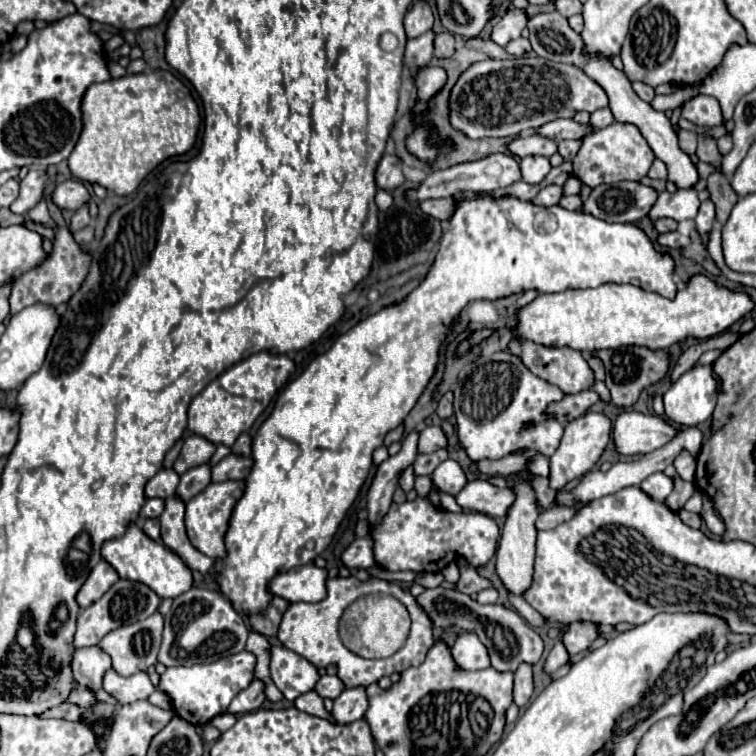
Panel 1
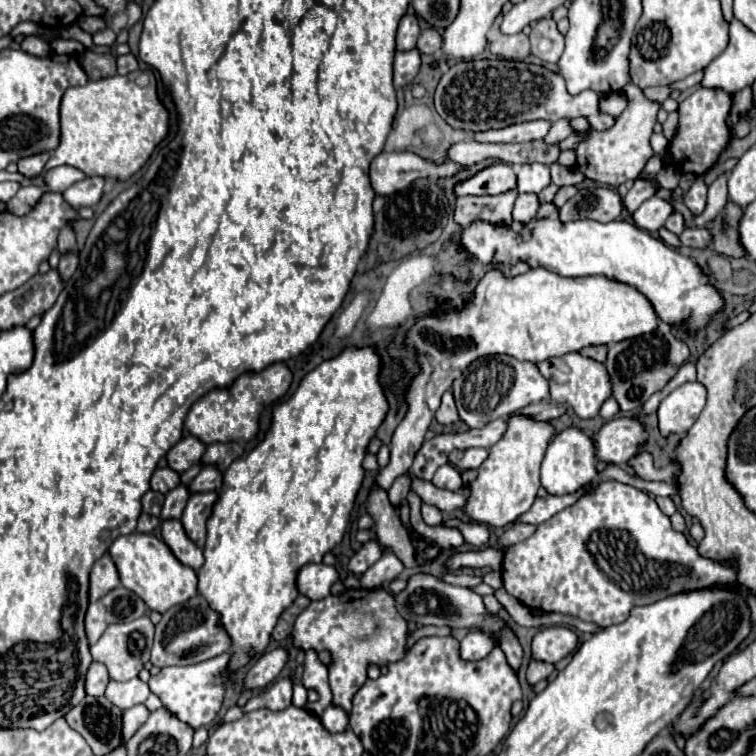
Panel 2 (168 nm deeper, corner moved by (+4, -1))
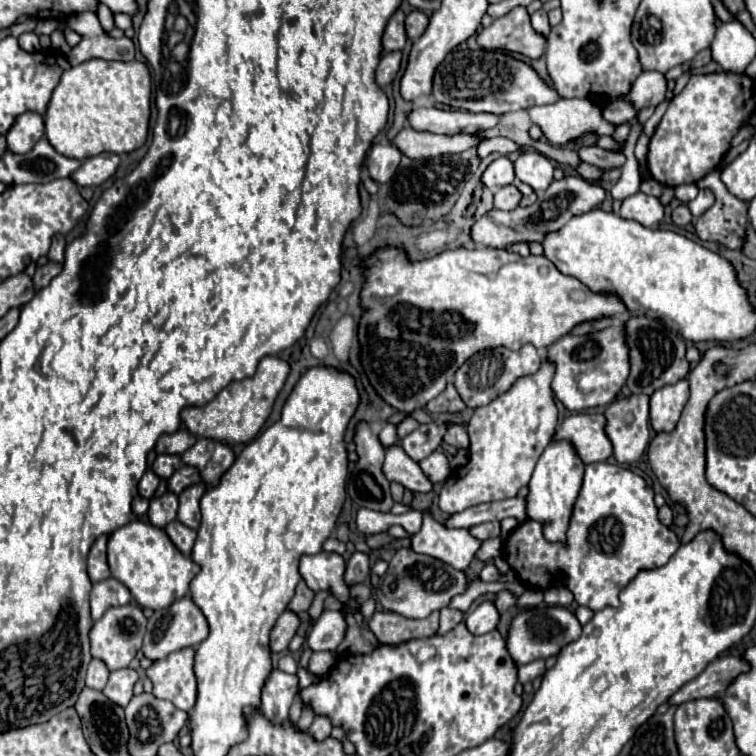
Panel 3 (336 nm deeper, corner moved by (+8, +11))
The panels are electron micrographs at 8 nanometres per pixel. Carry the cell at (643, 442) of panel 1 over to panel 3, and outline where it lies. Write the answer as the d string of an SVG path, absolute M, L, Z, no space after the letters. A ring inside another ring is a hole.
M573 414L565 418L553 440L571 440L585 464L603 462L613 454L605 426L603 414Z

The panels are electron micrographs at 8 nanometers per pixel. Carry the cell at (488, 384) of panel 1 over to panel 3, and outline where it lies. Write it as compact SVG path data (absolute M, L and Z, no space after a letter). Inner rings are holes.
M525 344L517 352L507 350L507 348L491 348L491 350L483 350L483 352L477 352L475 356L471 356L455 372L455 382L453 384L455 384L461 400L467 404L467 408L475 410L475 408L487 406L497 396L507 392L519 378L535 374L539 370L539 366L541 366L541 356L539 356L539 352L535 350L533 344Z

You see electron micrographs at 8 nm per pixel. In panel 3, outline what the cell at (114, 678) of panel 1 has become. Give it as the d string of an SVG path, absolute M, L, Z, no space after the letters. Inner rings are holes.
M123 668L123 670L115 670L109 676L107 686L103 688L103 694L119 704L119 706L127 706L129 700L133 698L133 686L139 680L139 672L133 668Z

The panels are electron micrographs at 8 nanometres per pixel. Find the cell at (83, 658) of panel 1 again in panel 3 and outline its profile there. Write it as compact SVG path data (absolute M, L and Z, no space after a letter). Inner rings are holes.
M91 660L89 668L87 668L87 686L89 688L99 688L103 690L105 684L107 684L107 678L109 678L109 670L107 666L101 662L101 660Z

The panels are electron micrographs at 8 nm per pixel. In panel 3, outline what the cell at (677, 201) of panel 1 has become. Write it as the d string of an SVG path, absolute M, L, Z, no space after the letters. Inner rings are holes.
M637 192L623 200L619 214L627 220L637 220L643 226L653 226L663 218L663 204L655 196Z

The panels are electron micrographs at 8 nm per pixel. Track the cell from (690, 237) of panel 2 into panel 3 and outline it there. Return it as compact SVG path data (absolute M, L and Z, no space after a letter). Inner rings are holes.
M719 170L709 172L697 182L699 188L711 188L715 194L715 204L693 220L695 234L701 240L721 242L727 248L737 250L743 244L743 232L747 224L747 206L739 198L731 196L719 178Z

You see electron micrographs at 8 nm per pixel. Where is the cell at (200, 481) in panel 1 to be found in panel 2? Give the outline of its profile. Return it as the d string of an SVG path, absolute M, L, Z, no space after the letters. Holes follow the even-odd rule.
M179 484L175 490L171 490L165 498L165 504L161 510L161 520L179 520L183 508L187 504L187 498L189 498L187 486Z

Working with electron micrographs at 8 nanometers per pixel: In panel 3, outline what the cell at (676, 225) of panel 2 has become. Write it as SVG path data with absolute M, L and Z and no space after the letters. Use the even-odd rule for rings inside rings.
M681 204L681 206L677 206L675 210L673 210L673 222L677 224L677 226L685 226L685 224L689 224L693 220L693 216L691 216L691 212L689 212L689 208L685 206L685 204Z

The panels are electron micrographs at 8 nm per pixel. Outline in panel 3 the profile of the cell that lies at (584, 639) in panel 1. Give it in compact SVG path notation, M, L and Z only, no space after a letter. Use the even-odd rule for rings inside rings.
M545 606L545 608L521 610L511 622L507 650L511 652L511 658L515 660L515 664L521 666L521 664L527 664L537 658L549 658L549 656L559 654L559 650L563 646L567 646L571 640L579 638L579 632L581 632L581 624L569 608Z

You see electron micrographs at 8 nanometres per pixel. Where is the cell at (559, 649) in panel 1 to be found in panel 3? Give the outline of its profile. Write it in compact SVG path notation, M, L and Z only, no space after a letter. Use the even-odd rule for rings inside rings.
M533 660L529 664L523 664L519 666L519 682L525 684L537 676L543 676L545 674L545 660Z

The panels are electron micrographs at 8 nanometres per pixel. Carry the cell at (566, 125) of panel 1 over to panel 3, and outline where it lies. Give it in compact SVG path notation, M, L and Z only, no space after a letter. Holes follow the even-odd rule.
M415 108L409 114L409 122L415 130L427 130L435 134L461 134L481 132L495 128L501 116L497 114L473 114L463 110L439 110L439 108Z

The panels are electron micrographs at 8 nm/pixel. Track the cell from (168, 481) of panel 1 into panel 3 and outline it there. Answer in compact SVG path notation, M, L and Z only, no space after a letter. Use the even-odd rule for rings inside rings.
M159 454L159 456L155 458L155 462L151 464L151 470L153 470L159 478L169 478L179 466L181 466L181 458L179 458L179 456Z

